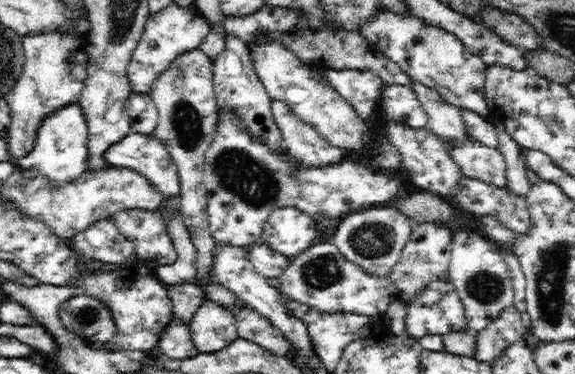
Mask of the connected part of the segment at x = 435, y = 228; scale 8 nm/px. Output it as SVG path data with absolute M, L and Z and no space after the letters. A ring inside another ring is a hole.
M423 223L413 226L412 233L402 248L400 261L394 265L388 276L404 303L412 302L418 293L434 280L447 278L454 232L454 229L440 223Z

